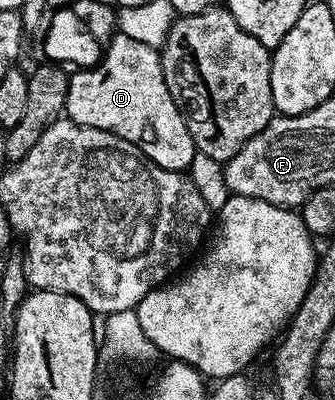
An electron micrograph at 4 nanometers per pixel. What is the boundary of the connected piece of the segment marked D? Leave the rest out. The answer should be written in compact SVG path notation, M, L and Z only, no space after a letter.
M121 34L109 37L100 63L93 68L75 71L70 77L70 89L66 99L65 115L89 128L99 128L111 132L132 146L136 146L142 155L164 170L186 172L194 161L196 149L194 139L186 125L186 118L178 108L178 103L168 90L168 82L164 82L162 58L159 49L148 46L144 42L136 42L136 38L128 38Z

